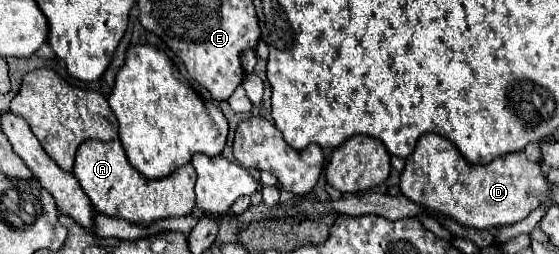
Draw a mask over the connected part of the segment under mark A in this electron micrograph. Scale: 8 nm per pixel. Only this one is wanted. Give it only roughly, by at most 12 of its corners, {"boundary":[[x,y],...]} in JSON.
{"boundary":[[85,141],[73,175],[99,213],[149,225],[195,207],[195,169],[147,181],[121,141]]}

